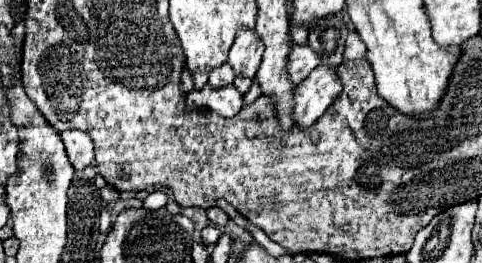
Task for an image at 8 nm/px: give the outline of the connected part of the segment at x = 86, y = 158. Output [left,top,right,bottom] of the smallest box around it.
[60,130,94,170]

